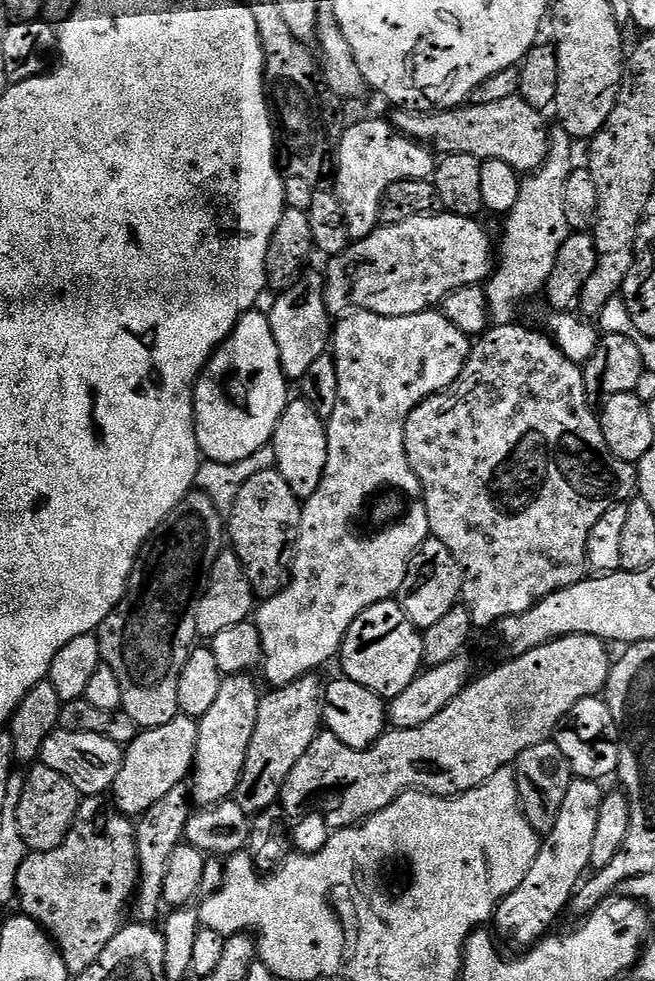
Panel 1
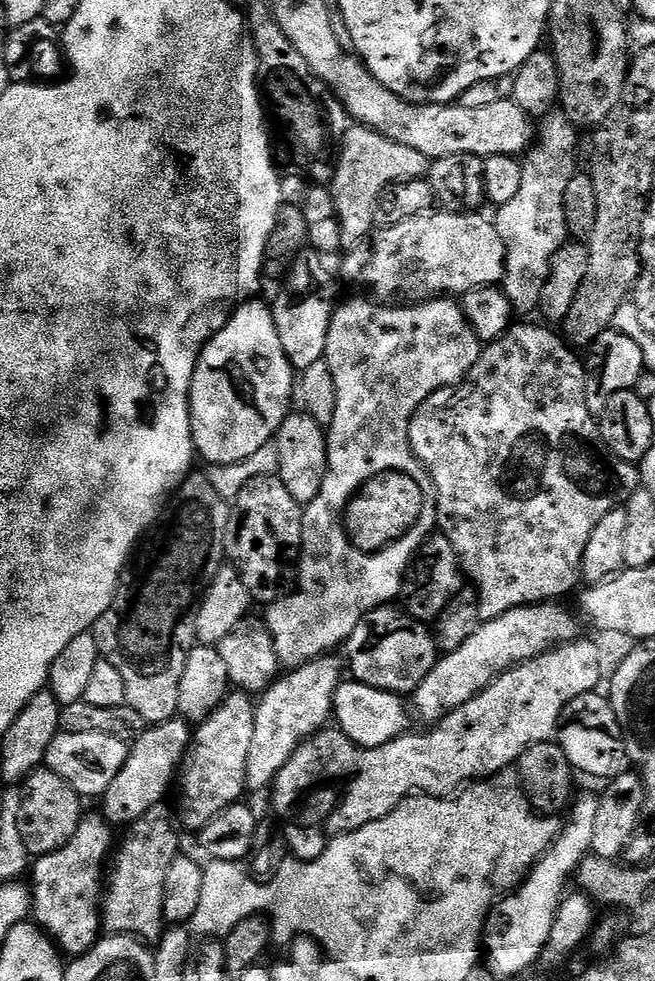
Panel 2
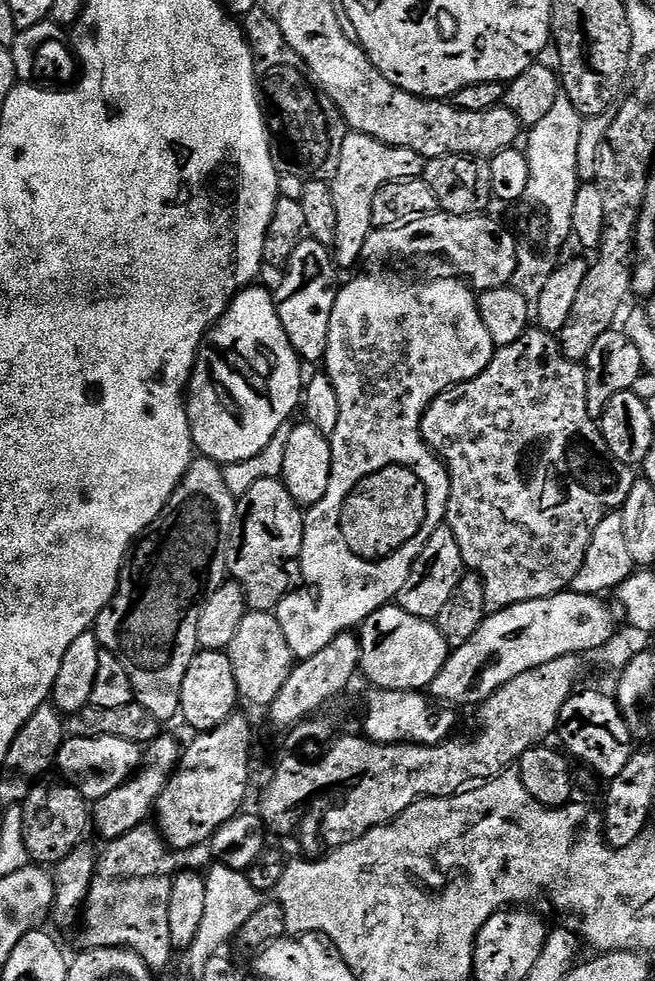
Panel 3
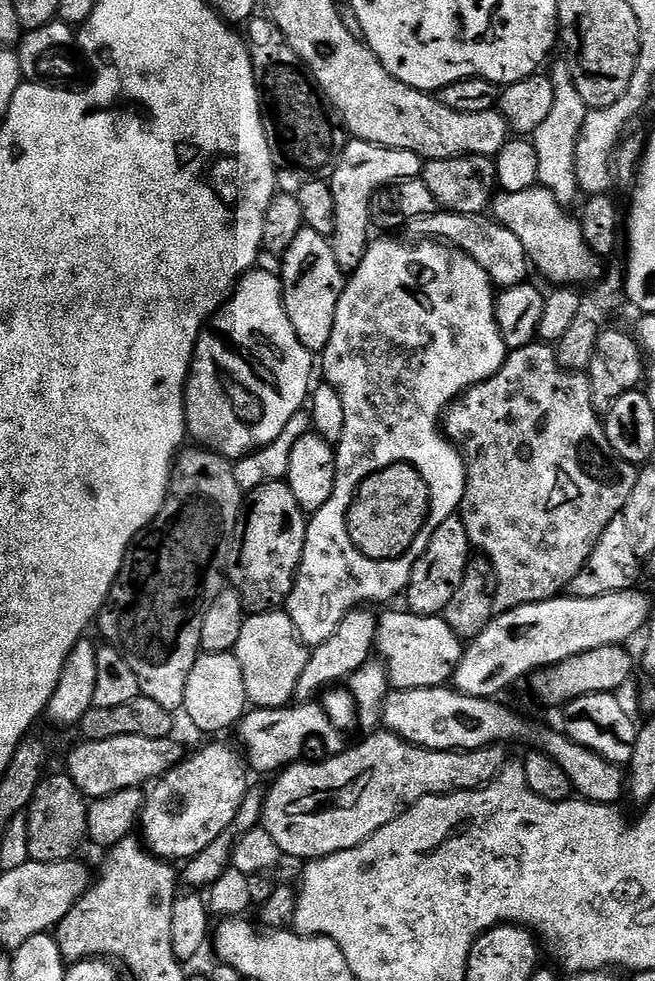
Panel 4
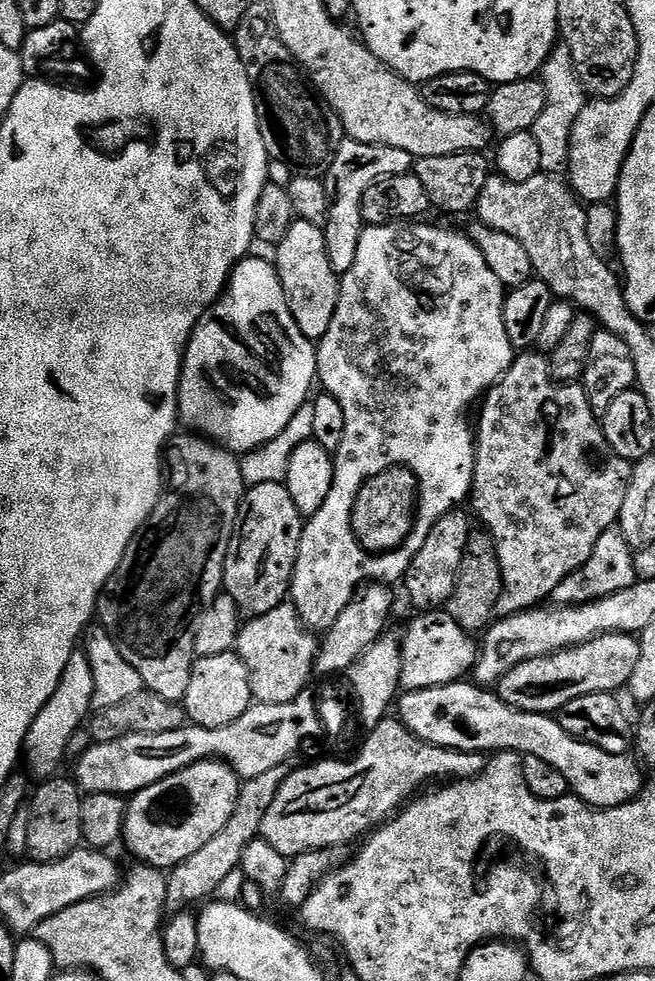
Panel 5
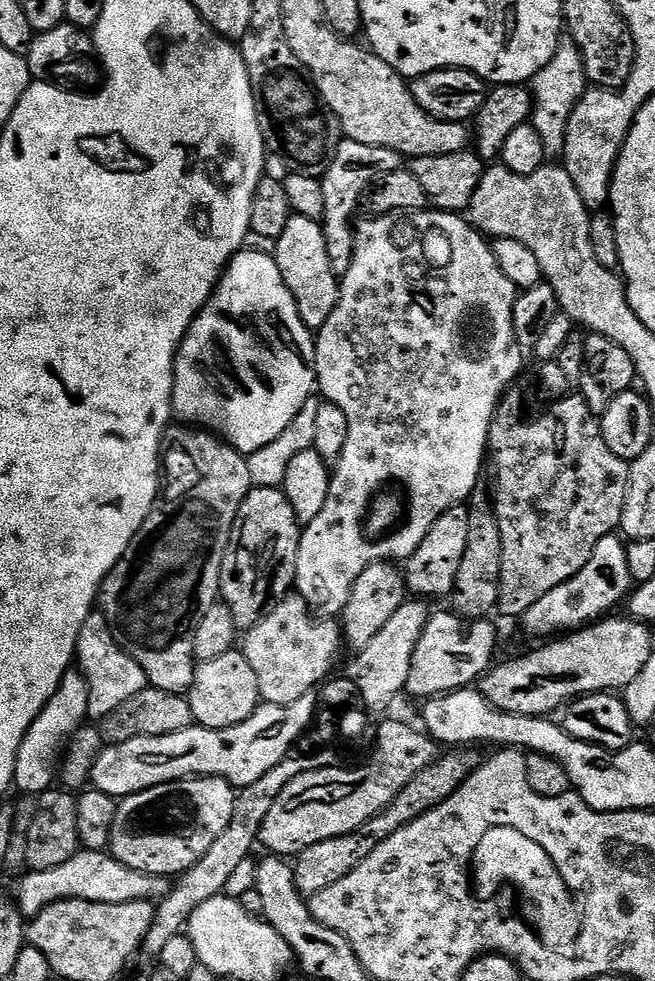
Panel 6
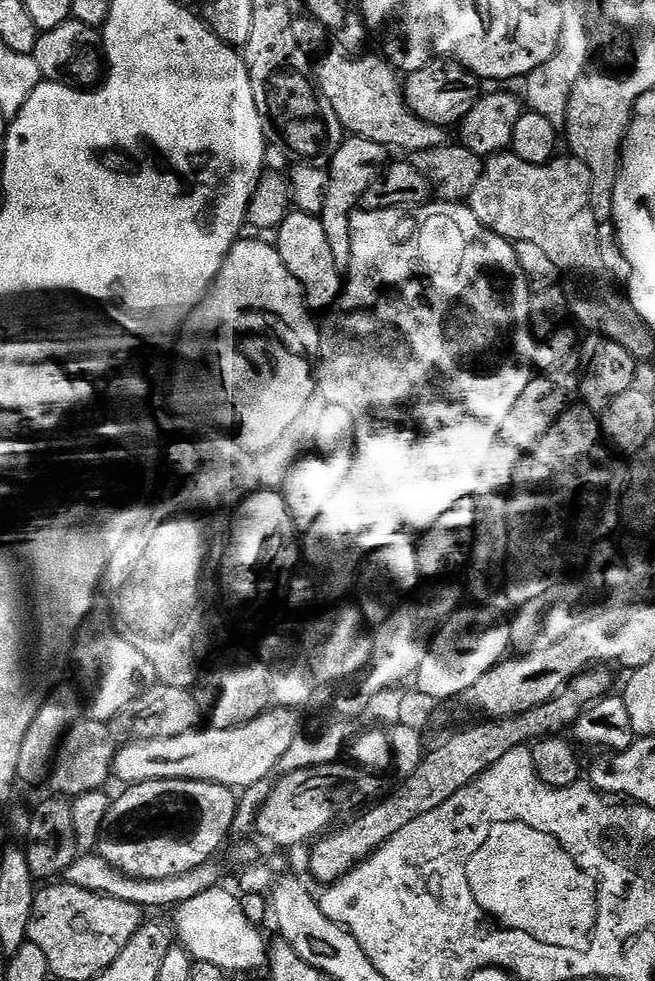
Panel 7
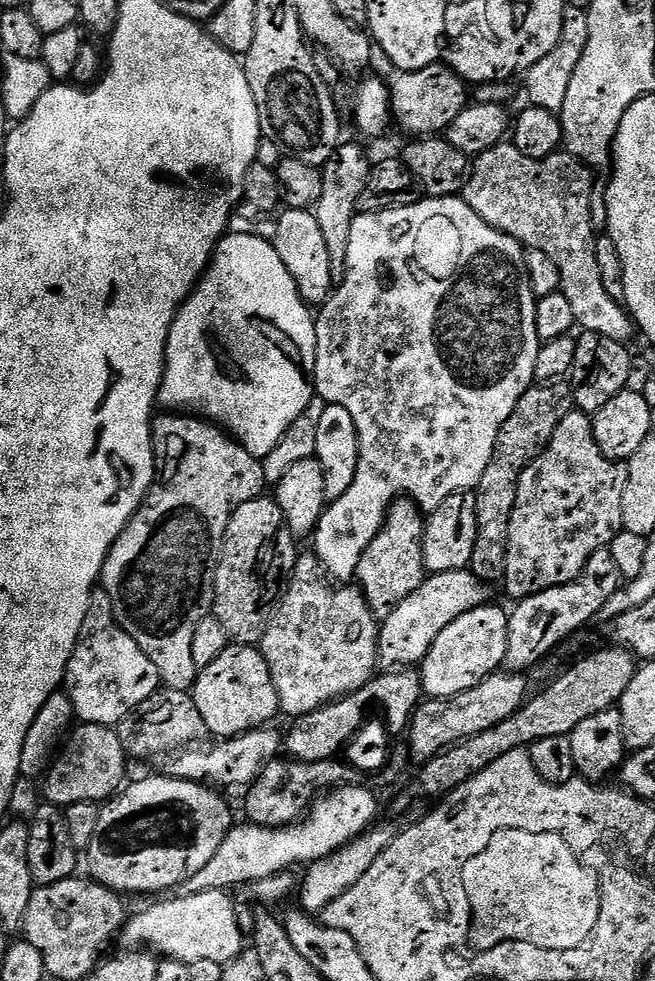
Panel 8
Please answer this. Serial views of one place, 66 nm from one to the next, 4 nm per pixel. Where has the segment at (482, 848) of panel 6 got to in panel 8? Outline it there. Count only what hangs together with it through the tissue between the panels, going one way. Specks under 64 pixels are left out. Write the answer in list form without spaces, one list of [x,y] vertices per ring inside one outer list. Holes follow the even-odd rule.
[[[496,828],[496,832],[492,832],[492,836],[488,836],[488,840],[484,840],[484,848],[476,848],[474,858],[470,858],[470,862],[466,862],[466,866],[460,871],[458,880],[459,883],[464,883],[464,896],[468,899],[469,910],[472,911],[472,929],[469,930],[468,936],[472,939],[473,946],[477,948],[475,950],[477,953],[483,954],[485,952],[491,952],[493,948],[498,947],[499,944],[505,944],[507,940],[530,942],[530,946],[538,946],[542,950],[580,950],[593,939],[596,931],[596,923],[598,922],[598,914],[600,913],[600,877],[597,876],[595,872],[591,872],[589,868],[572,853],[572,850],[566,850],[566,852],[564,852],[564,850],[562,850],[562,840],[560,840],[558,836],[556,836],[556,840],[552,840],[552,838],[542,838],[542,836],[540,836],[540,838],[530,838],[530,836],[532,836],[532,834],[528,834],[526,828]]]

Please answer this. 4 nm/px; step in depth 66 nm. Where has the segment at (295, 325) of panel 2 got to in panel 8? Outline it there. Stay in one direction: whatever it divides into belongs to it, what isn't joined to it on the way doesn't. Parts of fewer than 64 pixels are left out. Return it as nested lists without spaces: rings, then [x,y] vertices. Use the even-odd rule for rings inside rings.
[[[288,208],[281,211],[276,225],[278,234],[274,243],[278,250],[278,258],[282,258],[282,266],[290,270],[290,278],[294,278],[298,294],[309,306],[323,306],[334,291],[332,252],[328,249],[328,236],[324,233],[327,232],[325,225],[318,222],[315,211],[302,208]]]

